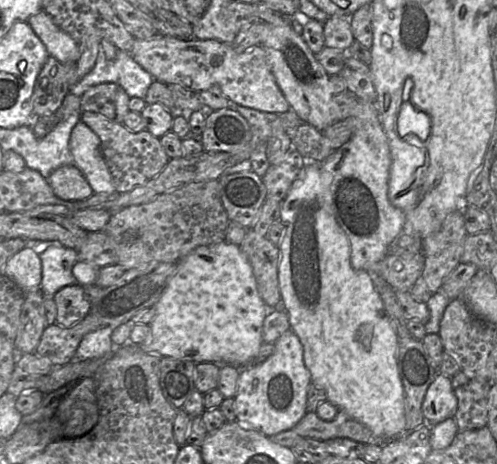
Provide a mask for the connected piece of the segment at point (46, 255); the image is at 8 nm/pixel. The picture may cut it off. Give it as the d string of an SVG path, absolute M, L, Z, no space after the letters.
M47 242L33 246L39 249L42 263L40 290L45 297L54 297L63 287L77 284L72 269L79 260L78 251Z

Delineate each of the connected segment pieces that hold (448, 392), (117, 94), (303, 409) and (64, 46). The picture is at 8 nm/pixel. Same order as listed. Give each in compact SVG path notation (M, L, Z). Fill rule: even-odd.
M437 373L429 385L422 403L424 420L437 424L453 418L457 410L457 398L452 388L451 377Z
M114 83L93 86L80 99L81 113L101 114L118 124L123 124L124 117L130 111L129 96L121 86Z
M292 329L274 342L274 351L260 364L238 368L239 378L234 396L236 421L267 437L292 429L307 412L307 390L311 374L303 359L303 346Z
M43 10L27 20L29 26L44 44L49 56L61 63L74 62L79 58L79 45L61 30Z

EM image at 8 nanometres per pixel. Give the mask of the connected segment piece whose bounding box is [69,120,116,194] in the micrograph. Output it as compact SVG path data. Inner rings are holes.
M81 120L73 128L69 149L74 165L82 172L94 193L114 193L115 187L101 152L99 137Z

